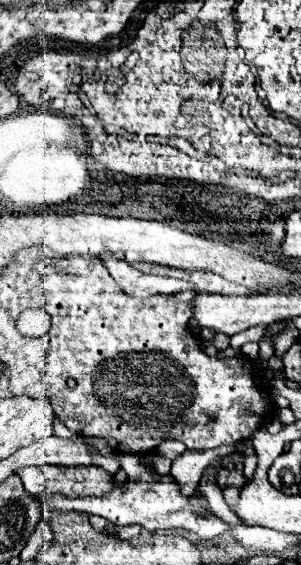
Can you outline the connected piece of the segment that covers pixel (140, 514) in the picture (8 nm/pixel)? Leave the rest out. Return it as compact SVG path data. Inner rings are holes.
M115 455L121 463L121 469L127 473L127 483L123 487L113 487L113 493L109 497L83 497L77 501L65 501L63 497L53 497L49 503L43 503L43 511L51 513L55 509L61 511L83 511L89 515L99 515L109 519L113 525L141 525L147 531L165 531L165 529L187 529L191 533L197 533L201 539L213 539L215 535L221 535L229 527L215 517L211 511L207 517L199 517L191 505L187 503L187 497L179 493L177 483L171 475L151 475L147 473L139 457L135 455Z

